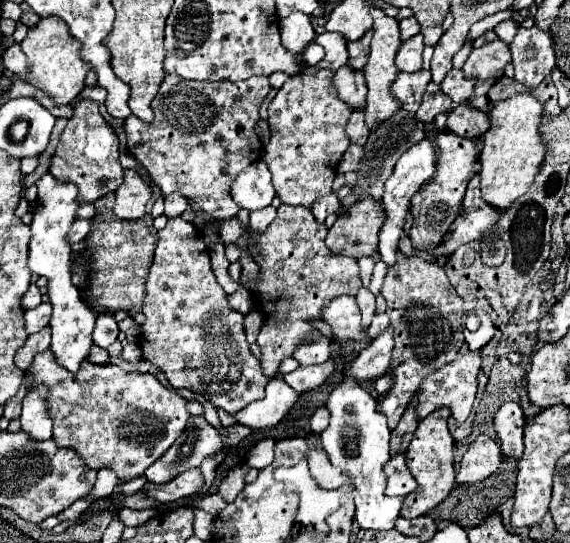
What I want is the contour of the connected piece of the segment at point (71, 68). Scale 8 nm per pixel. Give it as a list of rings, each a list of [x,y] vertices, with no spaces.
[[[43,17],[39,25],[29,29],[25,41],[21,43],[21,49],[31,65],[25,81],[49,93],[57,105],[69,105],[83,91],[85,77],[93,67],[81,59],[81,43],[77,43],[77,39],[71,39],[67,23],[63,19]]]

